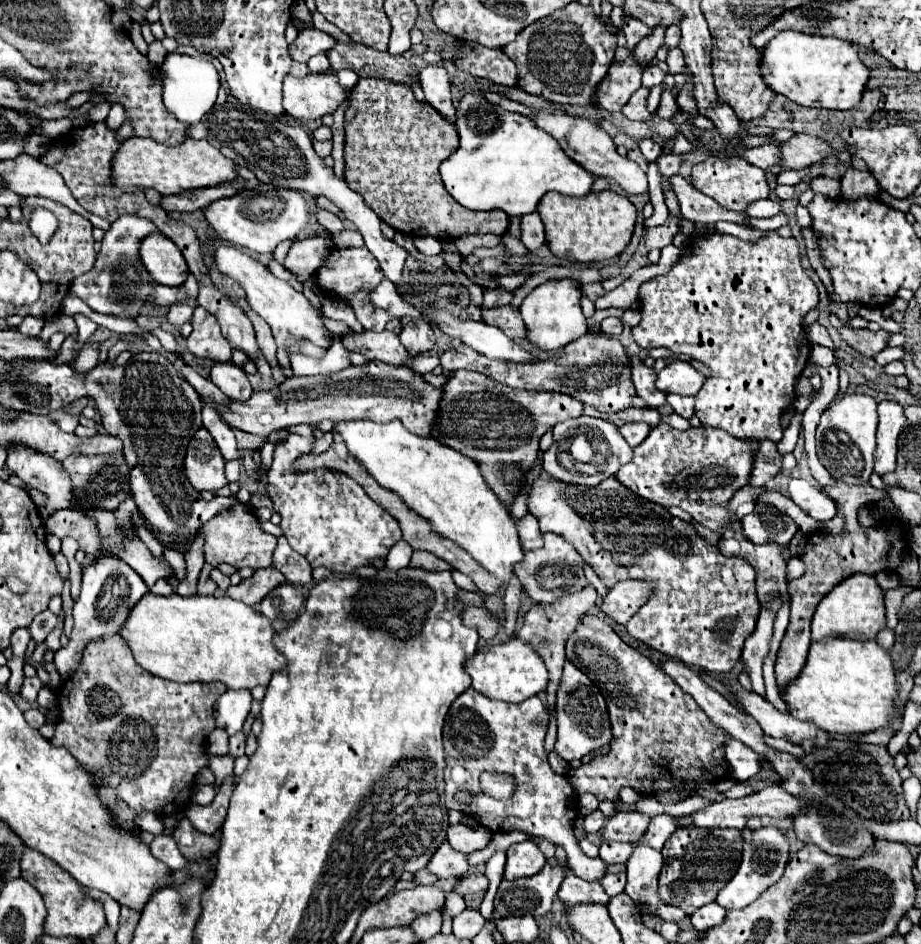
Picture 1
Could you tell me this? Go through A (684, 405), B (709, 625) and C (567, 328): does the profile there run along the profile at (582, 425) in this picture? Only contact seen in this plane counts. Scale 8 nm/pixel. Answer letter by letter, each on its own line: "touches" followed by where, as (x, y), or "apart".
A: apart
B: touches (573, 483)
C: apart

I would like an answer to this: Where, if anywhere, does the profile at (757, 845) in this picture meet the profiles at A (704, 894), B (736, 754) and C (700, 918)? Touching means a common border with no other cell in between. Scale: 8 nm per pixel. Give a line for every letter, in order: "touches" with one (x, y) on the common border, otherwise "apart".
A: touches (734, 874)
B: apart
C: touches (721, 906)

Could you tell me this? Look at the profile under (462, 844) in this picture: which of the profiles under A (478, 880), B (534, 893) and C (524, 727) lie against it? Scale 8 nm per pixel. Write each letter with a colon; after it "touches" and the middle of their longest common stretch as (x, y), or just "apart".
A: apart
B: apart
C: touches (487, 829)

